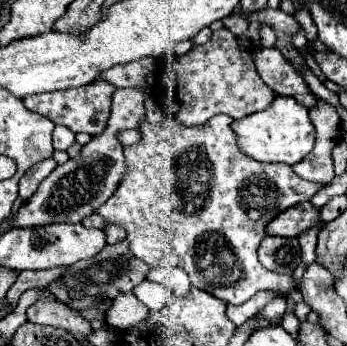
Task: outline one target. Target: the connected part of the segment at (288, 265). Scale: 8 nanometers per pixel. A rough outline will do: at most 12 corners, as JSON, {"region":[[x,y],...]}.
{"region":[[266,235],[258,261],[268,271],[292,275],[302,261],[296,237]]}

